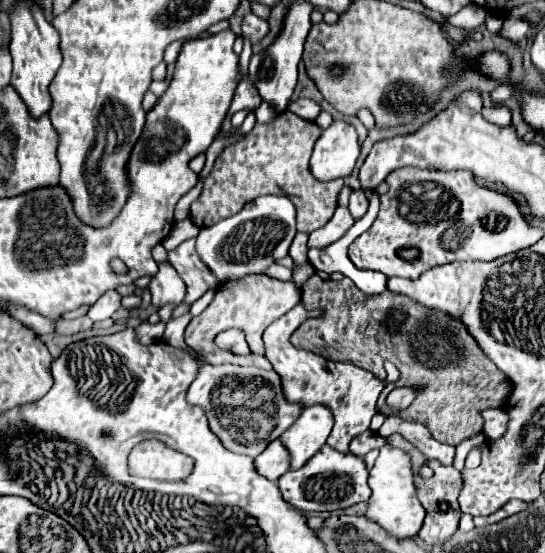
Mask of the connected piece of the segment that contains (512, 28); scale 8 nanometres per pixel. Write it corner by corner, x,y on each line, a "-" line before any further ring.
518,18
504,20
504,28
502,28
504,38
508,38
512,42
520,42
526,34
528,34
528,24
524,20
518,20

